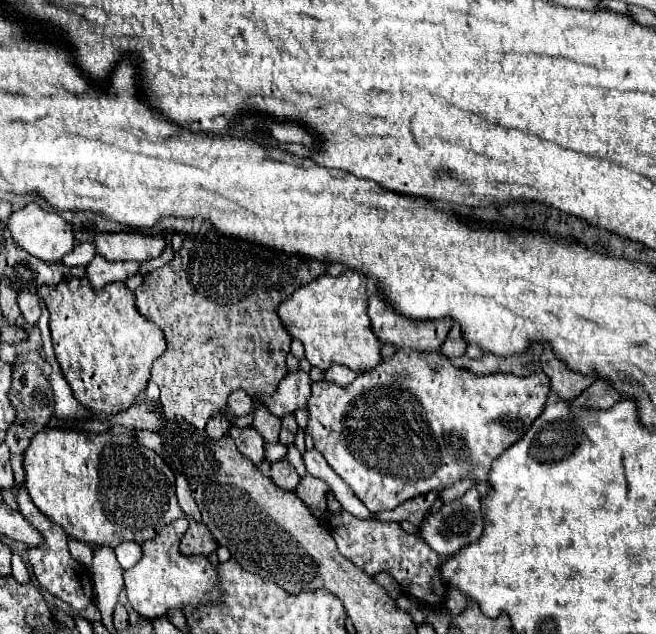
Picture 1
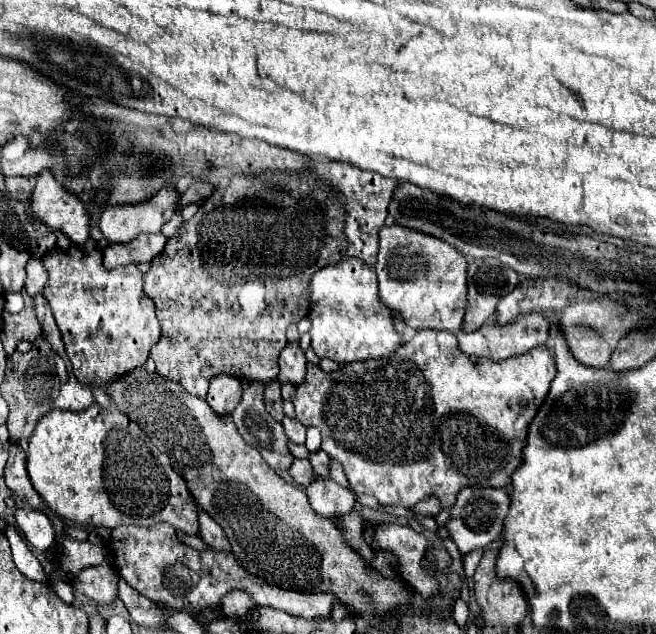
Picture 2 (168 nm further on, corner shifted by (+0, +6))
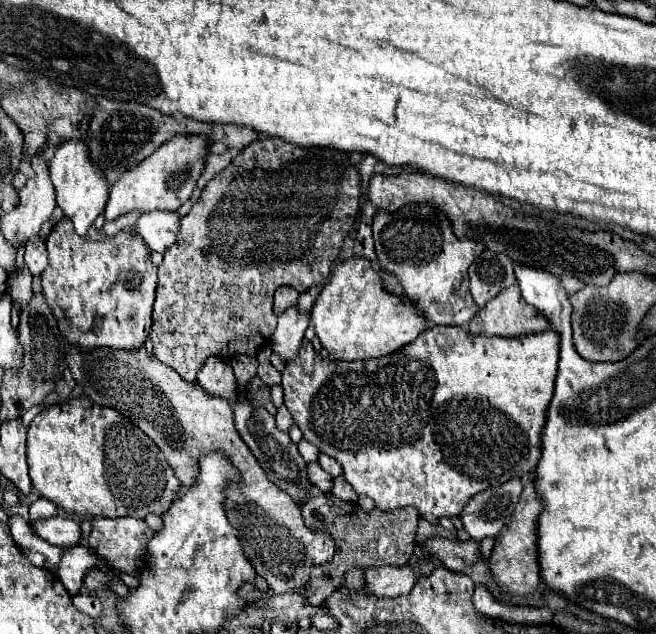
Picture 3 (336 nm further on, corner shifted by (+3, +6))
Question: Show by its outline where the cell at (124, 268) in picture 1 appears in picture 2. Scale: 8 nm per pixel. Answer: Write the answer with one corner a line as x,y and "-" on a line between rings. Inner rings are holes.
157,233
157,235
139,235
131,243
107,245
103,249
103,265
107,269
115,269
115,267
131,265
131,263
137,263
137,265
147,263
163,251
165,243
167,239
161,233

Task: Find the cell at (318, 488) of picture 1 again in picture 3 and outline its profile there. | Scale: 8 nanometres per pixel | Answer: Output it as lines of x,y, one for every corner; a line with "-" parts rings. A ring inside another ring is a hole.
336,477
336,479
334,479
332,495
336,495
336,497
338,497
338,499
342,499
342,501
352,501
352,503
356,503
356,501
358,501
356,491
352,491
352,485
350,485
344,477

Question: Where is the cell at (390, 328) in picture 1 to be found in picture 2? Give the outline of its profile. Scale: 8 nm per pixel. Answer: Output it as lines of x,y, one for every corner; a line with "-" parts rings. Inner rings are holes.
401,225
383,227
379,233
375,271
379,279
381,303
401,315
407,327
415,331
433,329
459,333
467,305
467,261
457,249
437,237
423,235

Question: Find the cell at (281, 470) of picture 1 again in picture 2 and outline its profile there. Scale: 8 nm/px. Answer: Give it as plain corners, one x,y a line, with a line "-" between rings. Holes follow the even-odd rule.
295,459
293,465
289,467
289,475
291,475
291,479
293,479
295,483
305,485
305,487
307,487
307,483
311,483
311,481
315,479
315,473
313,473
313,469
311,469
309,459

